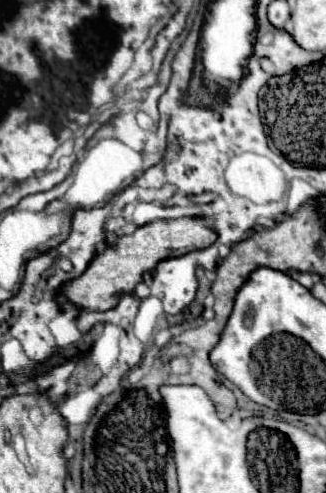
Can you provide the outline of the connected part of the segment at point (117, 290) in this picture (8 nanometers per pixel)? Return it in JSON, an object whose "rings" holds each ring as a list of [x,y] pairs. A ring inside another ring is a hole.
{"rings":[[[176,218],[176,220],[154,220],[140,228],[136,228],[132,234],[118,236],[114,244],[108,244],[104,252],[98,252],[88,270],[64,282],[58,288],[58,294],[64,296],[68,302],[80,306],[82,310],[110,310],[118,304],[118,298],[126,292],[134,292],[136,284],[142,280],[142,274],[146,270],[152,270],[158,260],[170,258],[170,256],[182,256],[186,252],[206,248],[216,240],[214,230],[210,230],[202,220],[198,218]]]}

